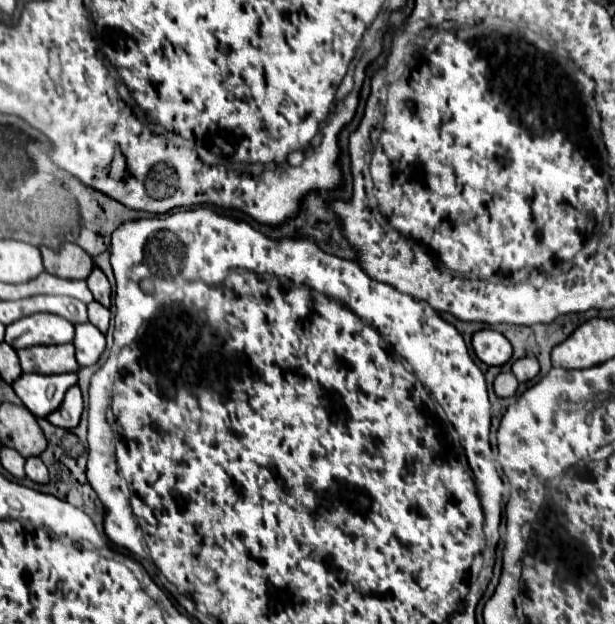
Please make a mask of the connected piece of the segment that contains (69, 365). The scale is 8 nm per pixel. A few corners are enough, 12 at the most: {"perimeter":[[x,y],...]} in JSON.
{"perimeter":[[73,344],[17,350],[23,372],[79,370]]}

